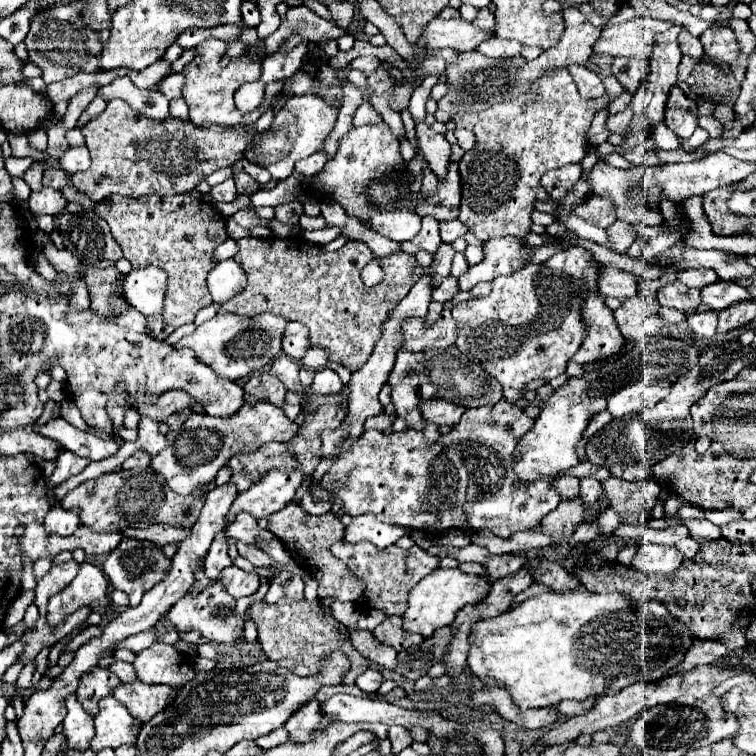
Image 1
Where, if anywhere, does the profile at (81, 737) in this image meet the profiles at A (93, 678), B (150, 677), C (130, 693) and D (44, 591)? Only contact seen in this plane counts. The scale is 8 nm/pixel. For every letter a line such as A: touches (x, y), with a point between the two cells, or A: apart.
A: touches (83, 707)
B: apart
C: apart
D: apart

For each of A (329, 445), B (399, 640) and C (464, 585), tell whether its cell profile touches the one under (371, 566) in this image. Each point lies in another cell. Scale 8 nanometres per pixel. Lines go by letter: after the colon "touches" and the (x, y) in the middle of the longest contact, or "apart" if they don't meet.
A: apart
B: touches (394, 615)
C: touches (414, 586)

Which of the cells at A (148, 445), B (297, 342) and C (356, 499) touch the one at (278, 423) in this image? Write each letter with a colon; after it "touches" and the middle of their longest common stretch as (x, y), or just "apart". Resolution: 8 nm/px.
A: touches (162, 449)
B: apart
C: apart

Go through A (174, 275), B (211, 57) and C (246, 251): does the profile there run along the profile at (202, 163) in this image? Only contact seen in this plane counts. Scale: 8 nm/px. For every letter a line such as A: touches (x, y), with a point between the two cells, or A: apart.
A: touches (142, 195)
B: touches (219, 123)
C: apart

